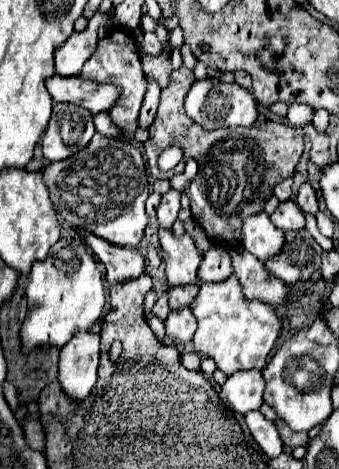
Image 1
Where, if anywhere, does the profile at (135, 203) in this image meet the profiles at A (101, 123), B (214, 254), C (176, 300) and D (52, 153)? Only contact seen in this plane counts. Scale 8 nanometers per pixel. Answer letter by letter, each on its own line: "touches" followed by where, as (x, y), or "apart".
A: touches (109, 136)
B: apart
C: apart
D: touches (76, 153)

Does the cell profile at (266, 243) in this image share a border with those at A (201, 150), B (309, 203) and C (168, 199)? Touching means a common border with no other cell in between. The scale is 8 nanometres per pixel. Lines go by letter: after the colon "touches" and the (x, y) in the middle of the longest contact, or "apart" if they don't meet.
A: touches (243, 222)
B: apart
C: apart

